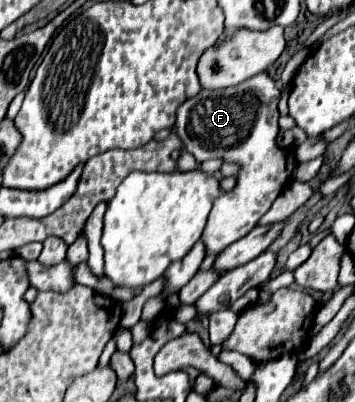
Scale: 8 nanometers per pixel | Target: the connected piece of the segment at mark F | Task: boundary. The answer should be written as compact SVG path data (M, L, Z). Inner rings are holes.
M261 73L235 87L217 89L217 91L201 89L195 97L187 99L177 109L177 123L175 123L177 133L183 141L183 147L197 161L223 159L223 163L239 165L235 187L229 193L221 195L211 209L211 215L203 233L203 243L207 247L208 256L203 260L199 271L212 268L217 257L213 253L221 253L233 241L245 237L257 225L259 219L261 219L259 225L285 221L313 193L307 183L299 183L299 181L291 183L291 175L297 167L295 147L283 149L277 145L279 95L281 91L275 85L275 81L267 73Z

